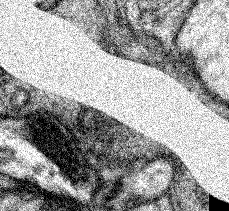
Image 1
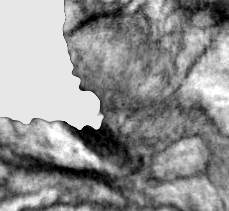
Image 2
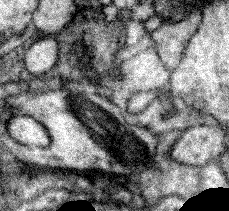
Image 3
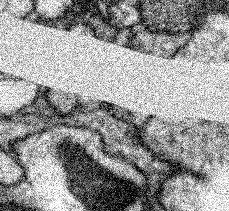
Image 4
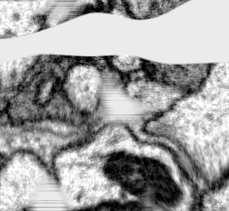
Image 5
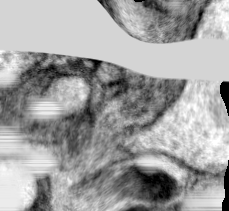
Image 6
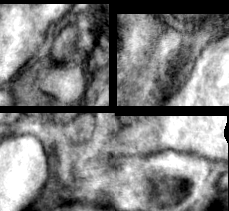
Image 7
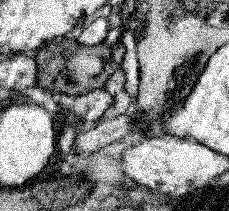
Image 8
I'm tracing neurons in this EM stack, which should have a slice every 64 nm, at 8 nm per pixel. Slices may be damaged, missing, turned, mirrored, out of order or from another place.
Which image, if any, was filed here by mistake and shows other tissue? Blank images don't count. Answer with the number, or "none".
none

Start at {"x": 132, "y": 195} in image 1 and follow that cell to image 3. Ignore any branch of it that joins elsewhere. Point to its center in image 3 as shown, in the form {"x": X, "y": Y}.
{"x": 198, "y": 145}

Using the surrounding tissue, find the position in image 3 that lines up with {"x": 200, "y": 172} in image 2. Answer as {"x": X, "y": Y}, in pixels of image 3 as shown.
{"x": 202, "y": 161}

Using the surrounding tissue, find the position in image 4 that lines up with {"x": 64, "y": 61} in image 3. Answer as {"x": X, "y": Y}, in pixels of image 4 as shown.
{"x": 46, "y": 101}

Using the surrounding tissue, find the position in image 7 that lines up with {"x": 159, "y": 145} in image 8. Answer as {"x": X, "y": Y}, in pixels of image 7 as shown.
{"x": 158, "y": 164}

